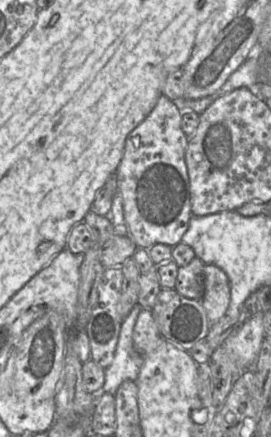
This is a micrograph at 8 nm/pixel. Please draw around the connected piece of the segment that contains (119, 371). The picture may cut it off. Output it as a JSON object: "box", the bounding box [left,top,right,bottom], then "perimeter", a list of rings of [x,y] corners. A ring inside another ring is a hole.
{"box":[92,303,143,399],"perimeter":[[[136,303],[123,319],[113,361],[105,368],[103,387],[92,393],[94,399],[99,399],[104,392],[114,395],[123,381],[137,379],[143,363],[143,355],[134,348],[133,330],[141,309],[140,304]]]}

